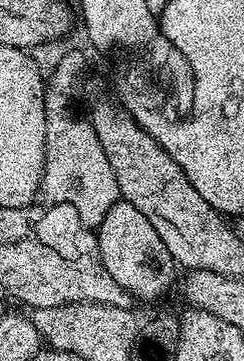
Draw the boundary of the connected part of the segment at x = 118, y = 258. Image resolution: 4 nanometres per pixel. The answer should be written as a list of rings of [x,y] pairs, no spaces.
[[[121,199],[109,207],[105,219],[101,219],[97,227],[97,236],[105,271],[134,298],[159,297],[174,283],[177,266],[169,255],[169,247],[161,243],[161,235],[157,235],[153,223],[149,223],[133,203]]]

